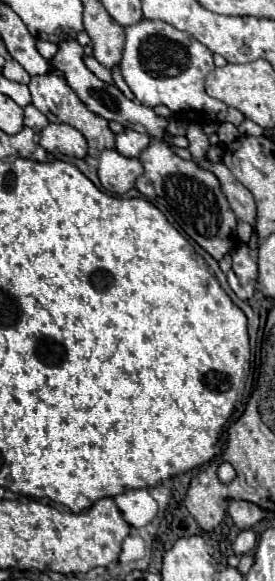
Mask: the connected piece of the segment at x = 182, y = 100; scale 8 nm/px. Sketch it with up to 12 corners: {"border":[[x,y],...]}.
{"border":[[164,21],[126,27],[136,99],[188,123],[244,121],[212,99],[212,51]]}

